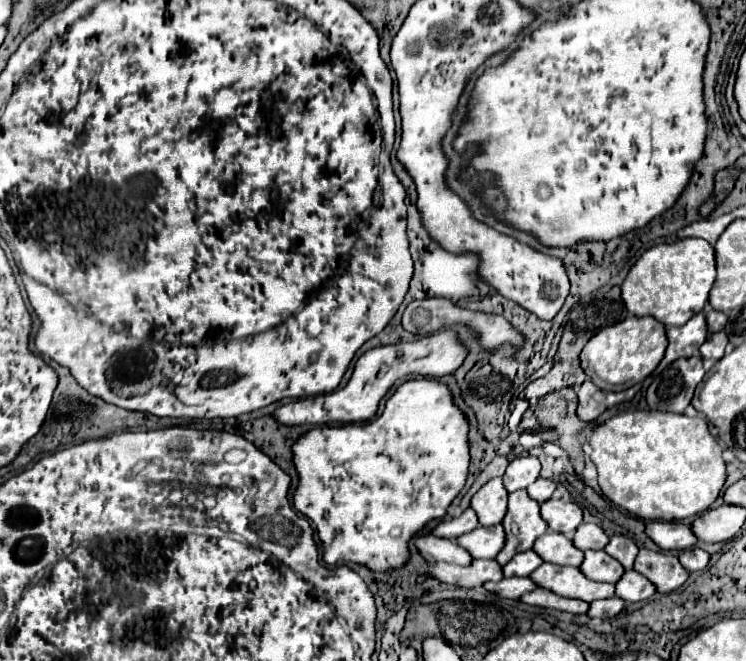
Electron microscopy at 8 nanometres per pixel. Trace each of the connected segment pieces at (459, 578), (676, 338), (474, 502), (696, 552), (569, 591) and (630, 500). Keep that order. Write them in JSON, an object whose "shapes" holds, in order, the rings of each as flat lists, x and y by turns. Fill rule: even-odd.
{"shapes":[[[475,559,469,567,461,567,455,563,433,563,429,573,443,583,459,585,459,587,481,587,487,581,503,579,503,567,495,561]],[[705,313,693,315,681,327,671,327,667,331,669,347,667,347,665,357,663,357,659,367,663,369,679,357,691,357,705,343,707,335,709,335,709,329,707,329,707,321,705,321]],[[499,477,485,483,471,499,471,507,477,513,479,523,481,525,501,523,503,515,507,513,507,497,509,493]],[[693,547,693,549,687,549,679,555,679,561,681,565,687,569,687,571,703,571,709,563,709,553,699,549,699,547]],[[543,563,531,573,531,579,535,579,539,587,545,587,557,595,581,599,587,603,595,599,609,599,615,595,615,585,587,579,579,571,579,567,559,567,553,563]],[[691,404,680,414,653,409,623,411,599,425,593,431,589,445,593,449,591,461,597,465,603,495,641,519,681,521,699,515,719,497,719,491,727,479,725,461,721,457,723,449,709,433,707,421,695,416,695,408]]]}

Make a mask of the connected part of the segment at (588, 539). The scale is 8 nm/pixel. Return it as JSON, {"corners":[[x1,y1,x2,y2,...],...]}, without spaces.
{"corners":[[583,523,583,525,577,527,573,543,581,551,587,551,587,549,605,549,605,545,609,543,609,537,605,535,605,531,599,525]]}

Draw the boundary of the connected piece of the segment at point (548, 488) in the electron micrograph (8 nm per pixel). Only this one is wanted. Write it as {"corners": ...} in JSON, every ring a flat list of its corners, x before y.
{"corners":[[541,477,527,487,527,493,529,493,537,503,545,503,545,501,553,495,553,491,555,491,555,483,553,483,551,479,541,479]]}

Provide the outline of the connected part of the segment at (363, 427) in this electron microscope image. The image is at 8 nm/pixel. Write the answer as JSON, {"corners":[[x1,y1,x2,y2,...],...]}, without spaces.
{"corners":[[409,379,405,383,401,383,397,387,397,391,387,399,385,403,385,411,381,413,381,417,377,421,369,421,369,423,355,423,355,425,319,425,309,429,307,433,303,433,291,447,293,451,293,463,299,475,299,483,297,489,293,493,293,505,299,513,303,513,307,519,311,519,311,523,315,523,317,527,317,535,323,541,323,561,327,565,337,565,337,563,357,563,357,565,365,565,371,571,377,573,389,573,393,569,401,569,409,557,409,541,415,533,419,533,425,523,433,521,433,519,441,519,447,515,449,505,453,503,453,499,461,493,467,475,469,475,469,421,465,417,465,413,455,405,453,401,453,393,449,389,447,383,437,381,437,379]]}

